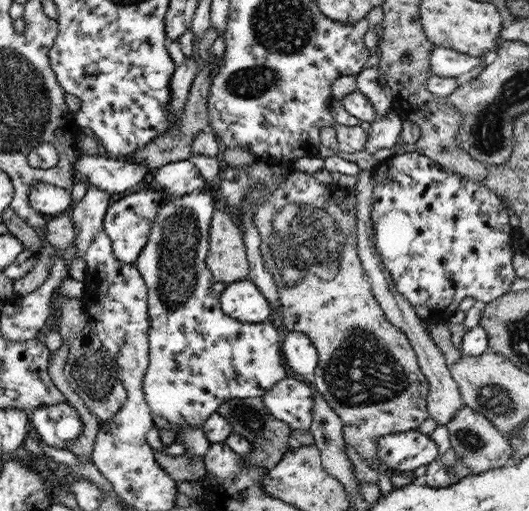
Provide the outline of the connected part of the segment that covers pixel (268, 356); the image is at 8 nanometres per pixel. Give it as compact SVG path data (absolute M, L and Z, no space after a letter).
M210 186L165 202L151 221L147 243L135 263L148 288L149 364L144 374L143 391L154 428L165 429L168 433L181 427L203 426L224 401L262 398L267 390L287 376L282 358L282 330L269 321L243 323L225 315L219 299L211 294L215 280L206 266L206 257L209 228L218 205L214 188Z

